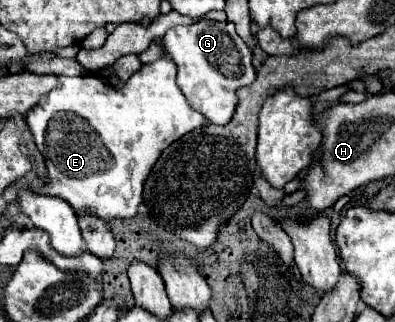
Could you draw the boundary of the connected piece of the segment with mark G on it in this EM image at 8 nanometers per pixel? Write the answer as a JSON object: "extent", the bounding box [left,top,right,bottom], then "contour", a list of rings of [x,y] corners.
{"extent":[162,18,256,124],"contour":[[[202,18],[192,26],[174,26],[162,36],[162,46],[178,66],[178,86],[188,104],[212,124],[226,124],[236,108],[236,90],[256,78],[252,52],[236,34],[234,24]]]}

